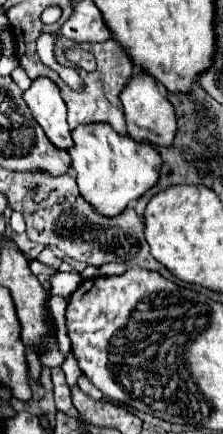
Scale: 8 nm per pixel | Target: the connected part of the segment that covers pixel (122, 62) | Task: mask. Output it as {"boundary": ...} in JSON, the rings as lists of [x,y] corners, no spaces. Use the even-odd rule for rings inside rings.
{"boundary":[[[108,40],[108,42],[102,42],[102,44],[88,44],[88,52],[92,52],[94,58],[98,60],[98,68],[94,72],[78,69],[80,78],[82,78],[80,90],[72,90],[62,80],[58,82],[62,98],[64,98],[64,102],[68,106],[70,130],[74,130],[80,124],[88,124],[88,122],[108,122],[108,124],[112,124],[112,128],[118,134],[126,134],[124,108],[122,108],[122,102],[120,102],[118,94],[124,88],[126,80],[132,76],[134,64],[128,58],[128,52],[116,40]]]}

